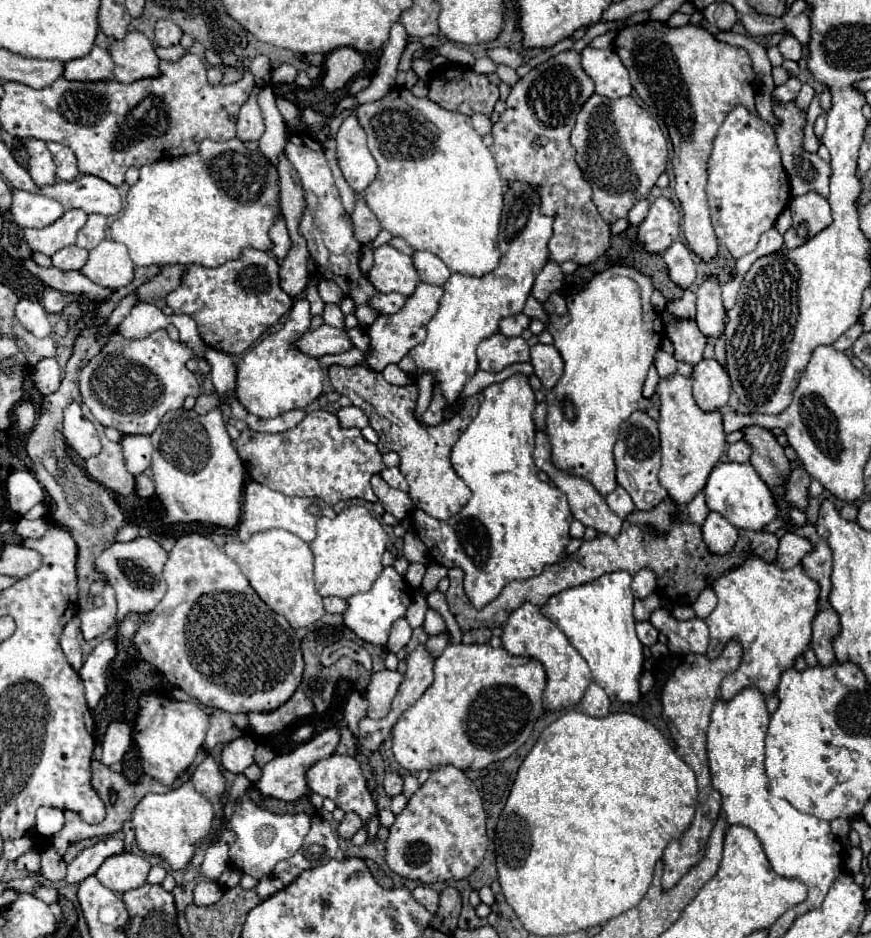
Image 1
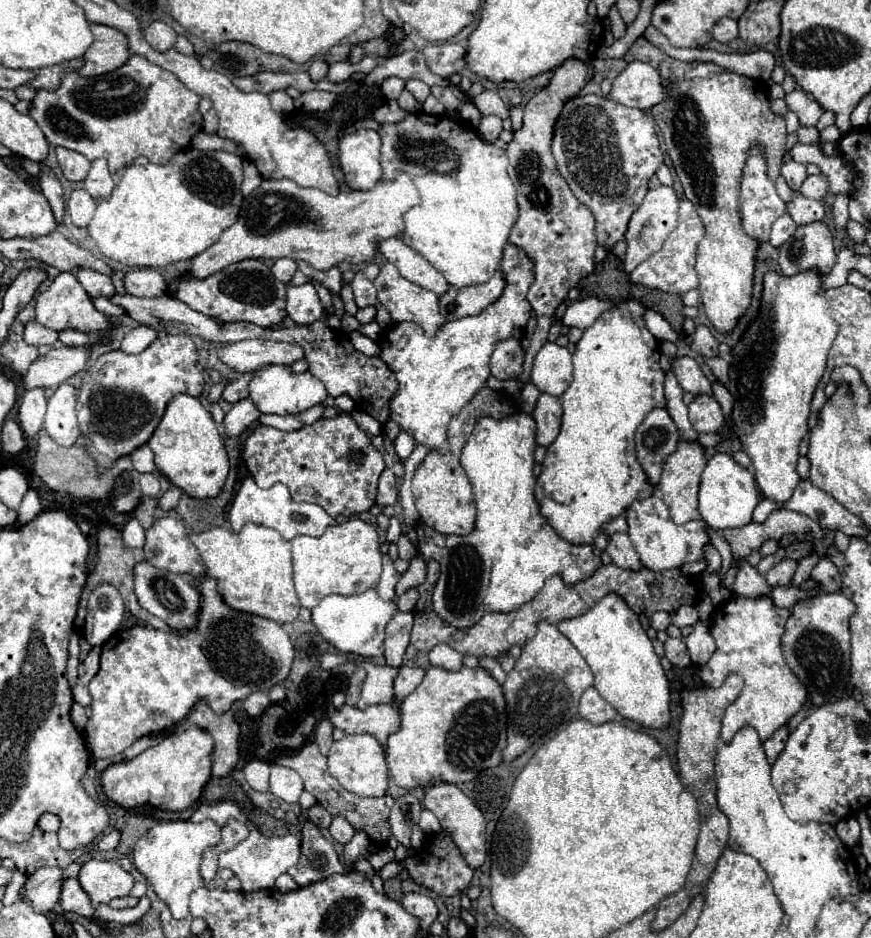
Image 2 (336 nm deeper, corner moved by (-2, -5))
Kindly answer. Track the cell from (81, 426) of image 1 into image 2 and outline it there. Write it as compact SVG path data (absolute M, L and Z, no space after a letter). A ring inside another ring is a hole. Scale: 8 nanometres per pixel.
M61 384L47 402L47 416L43 428L61 446L73 446L79 432L75 414L77 394L71 384Z

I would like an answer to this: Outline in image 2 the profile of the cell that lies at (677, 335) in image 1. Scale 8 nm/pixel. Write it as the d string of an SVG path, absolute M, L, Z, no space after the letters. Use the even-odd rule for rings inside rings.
M689 356L677 358L673 364L673 370L679 380L679 386L685 392L711 394L711 382L705 378L705 374L699 370L699 364L693 358L689 358Z

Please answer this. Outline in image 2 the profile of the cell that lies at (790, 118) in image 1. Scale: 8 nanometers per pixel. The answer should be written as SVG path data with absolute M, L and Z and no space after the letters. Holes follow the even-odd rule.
M823 174L819 176L807 176L805 182L801 184L799 192L805 198L813 198L813 200L823 200L823 196L827 194L827 178Z

